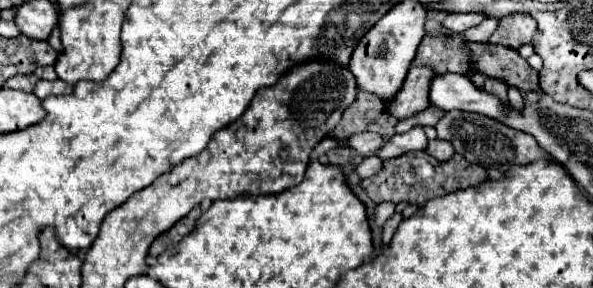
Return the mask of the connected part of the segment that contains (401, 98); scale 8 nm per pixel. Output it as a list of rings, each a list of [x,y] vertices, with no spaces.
[[[411,67],[401,91],[393,99],[391,107],[387,107],[387,113],[397,119],[405,119],[425,111],[429,107],[427,87],[431,85],[433,77],[435,71],[431,67]]]

